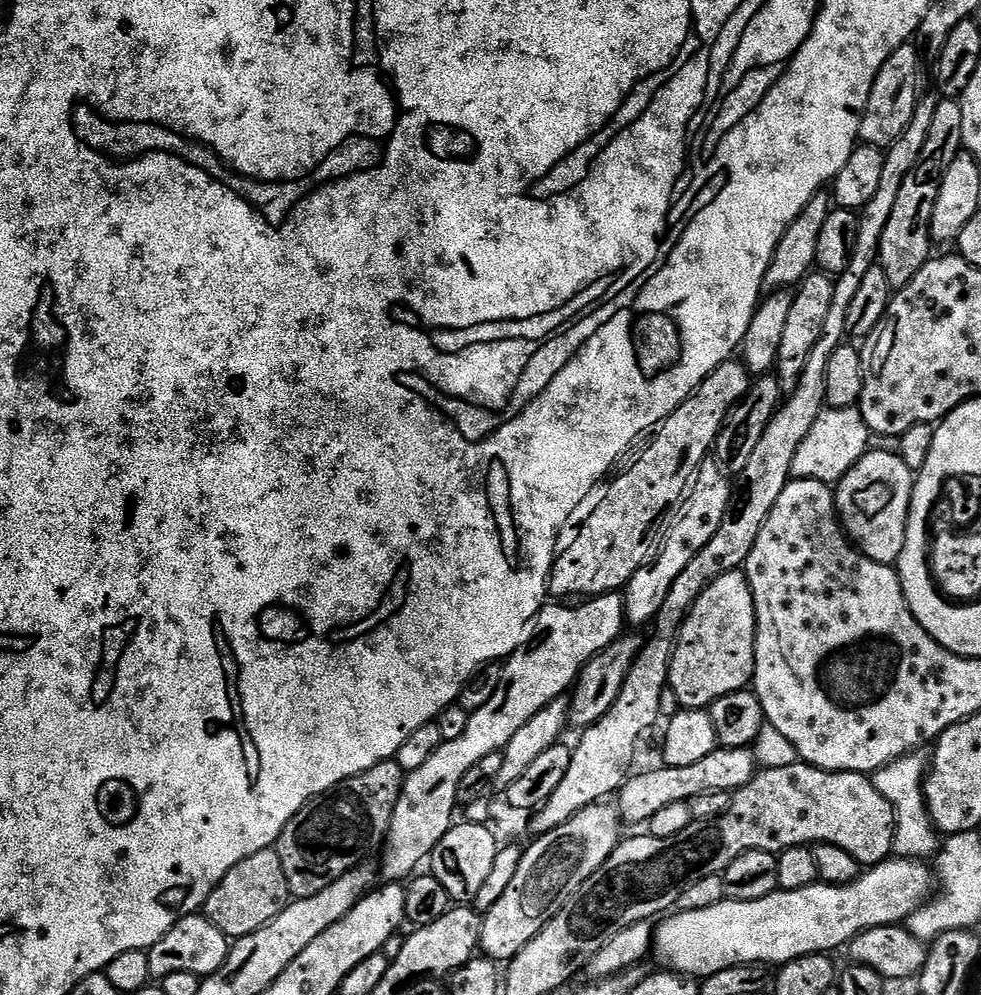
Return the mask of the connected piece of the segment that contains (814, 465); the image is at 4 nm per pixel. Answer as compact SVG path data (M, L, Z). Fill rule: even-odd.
M825 407L794 454L792 476L798 480L817 480L829 486L835 485L869 451L868 439L870 433L859 407Z

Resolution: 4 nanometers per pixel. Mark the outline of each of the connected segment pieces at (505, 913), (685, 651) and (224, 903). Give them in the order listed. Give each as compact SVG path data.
M607 803L592 804L589 808L583 808L570 822L558 826L554 830L545 832L535 837L529 848L523 849L518 870L514 870L514 878L510 881L510 886L506 886L502 898L490 906L490 910L483 913L480 921L480 943L479 951L487 959L493 962L507 962L514 959L537 934L551 922L553 916L557 916L567 900L576 893L578 886L590 878L610 858L610 854L615 850L616 845L622 839L622 821L615 807L607 808Z
M743 571L727 572L702 590L692 603L680 632L676 635L676 647L672 650L672 660L668 664L668 687L677 695L681 709L707 709L718 698L731 692L745 691L751 685L756 661L756 611L754 598L748 585L748 577Z
M275 847L262 850L258 854L250 854L238 866L234 866L218 882L218 886L210 894L210 898L202 909L202 915L208 919L222 934L229 938L239 938L254 934L254 930L264 928L284 907L290 903L290 893L286 874L282 870L282 858L278 858Z

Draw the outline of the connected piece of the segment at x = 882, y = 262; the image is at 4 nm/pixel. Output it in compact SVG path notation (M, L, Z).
M940 98L935 101L935 106L934 119L930 121L930 131L926 133L922 154L918 154L914 170L906 174L906 182L902 182L902 190L898 190L898 200L894 202L890 222L886 222L886 230L882 230L878 266L886 274L886 282L892 290L905 288L914 278L914 274L918 274L920 267L929 260L931 252L928 251L934 247L930 229L934 202L938 202L940 179L952 159L962 152L964 139L959 99Z

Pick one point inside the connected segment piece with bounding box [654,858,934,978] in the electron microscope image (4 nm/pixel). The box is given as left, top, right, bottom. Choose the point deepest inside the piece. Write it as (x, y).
(784, 926)

